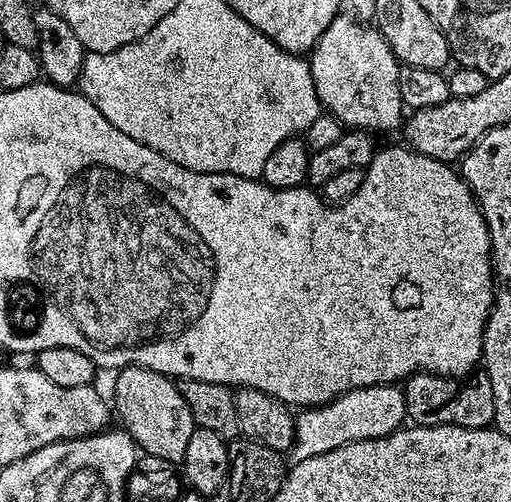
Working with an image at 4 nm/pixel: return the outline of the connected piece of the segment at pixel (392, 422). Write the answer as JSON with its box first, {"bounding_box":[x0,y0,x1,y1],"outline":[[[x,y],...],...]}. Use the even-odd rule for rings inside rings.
{"bounding_box":[293,384,406,460],"outline":[[[397,384],[360,387],[341,393],[334,401],[329,401],[326,405],[306,407],[297,414],[294,423],[293,460],[312,459],[312,455],[324,455],[328,451],[336,451],[336,447],[344,447],[348,443],[356,443],[364,439],[380,439],[384,435],[403,428],[406,420],[406,395]]]}

